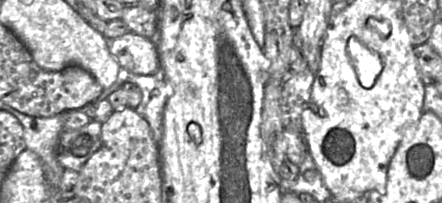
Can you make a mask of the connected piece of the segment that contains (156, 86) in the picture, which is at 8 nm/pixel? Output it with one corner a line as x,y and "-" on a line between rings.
162,68
152,75
138,75
123,71
125,81
137,85
142,92
142,100
135,110
148,122
153,140
160,144
163,134
163,112
171,94
171,85
166,83

